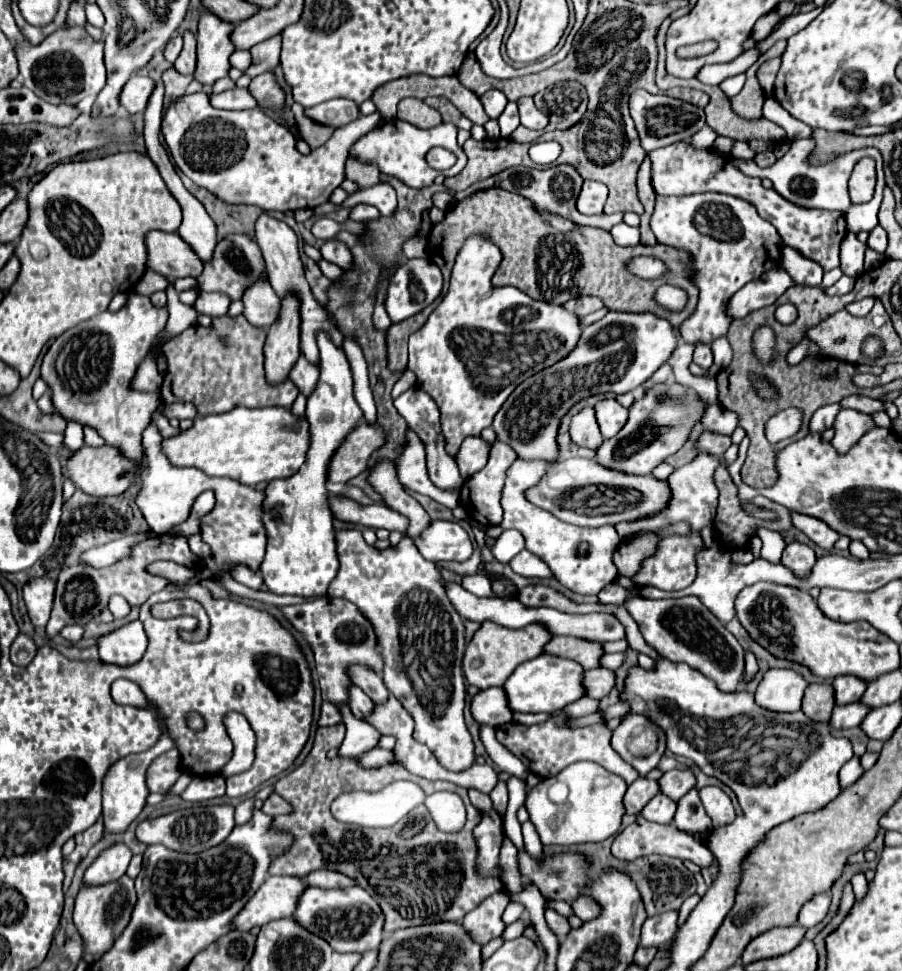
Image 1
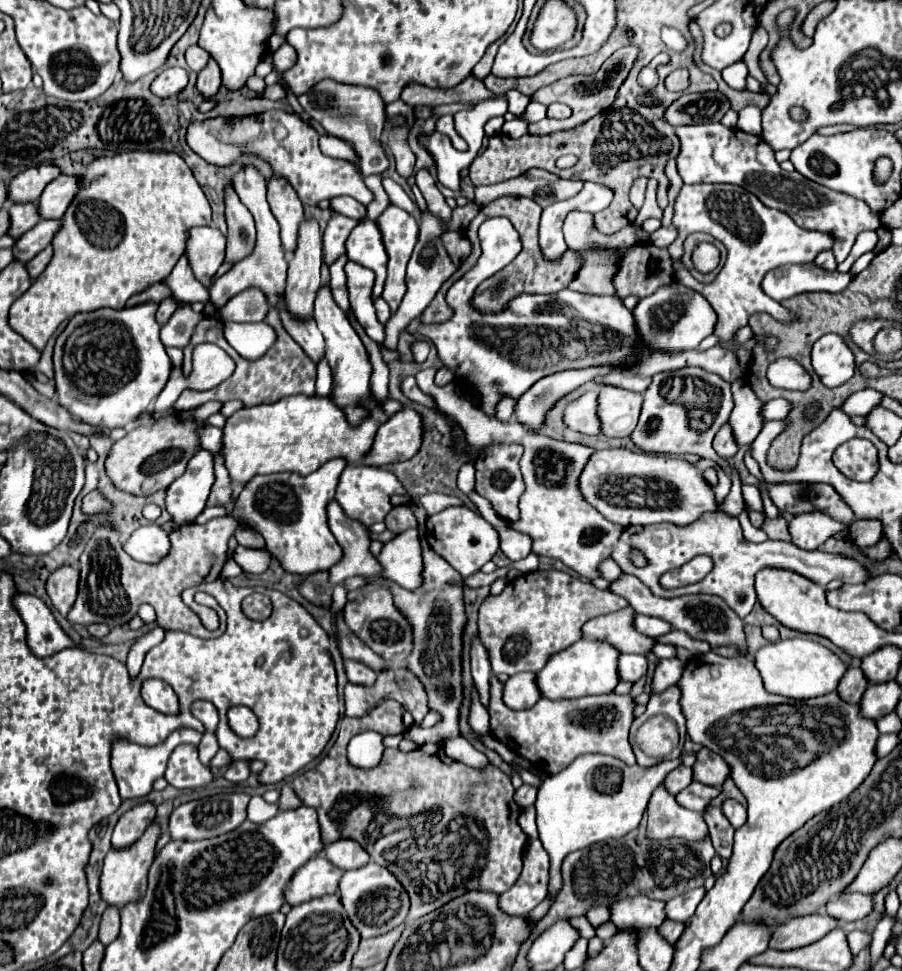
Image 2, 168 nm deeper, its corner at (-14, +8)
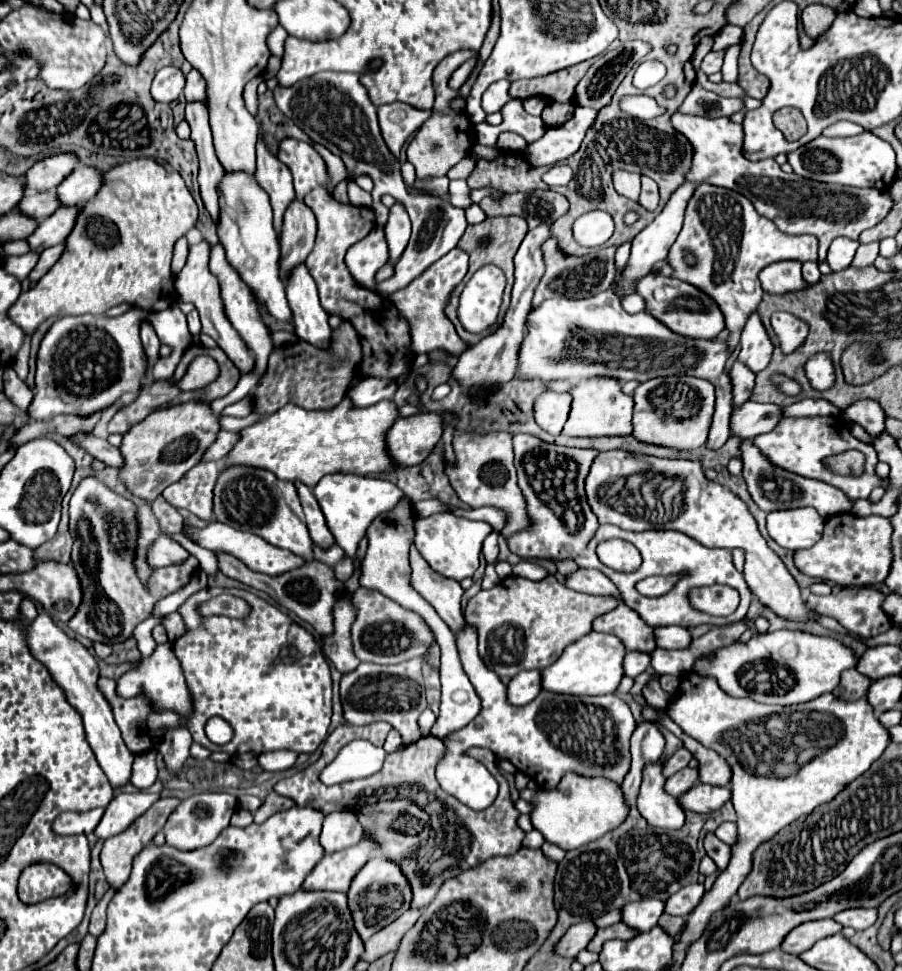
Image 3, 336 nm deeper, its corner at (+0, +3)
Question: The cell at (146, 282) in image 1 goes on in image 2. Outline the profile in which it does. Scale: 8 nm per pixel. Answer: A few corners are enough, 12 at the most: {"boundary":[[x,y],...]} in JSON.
{"boundary":[[181,258],[163,284],[179,302],[203,302],[215,314],[209,288]]}

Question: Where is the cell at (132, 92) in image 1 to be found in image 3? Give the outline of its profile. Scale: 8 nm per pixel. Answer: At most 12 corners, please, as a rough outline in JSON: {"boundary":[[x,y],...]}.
{"boundary":[[179,67],[157,71],[151,95],[159,103],[173,103],[185,87]]}

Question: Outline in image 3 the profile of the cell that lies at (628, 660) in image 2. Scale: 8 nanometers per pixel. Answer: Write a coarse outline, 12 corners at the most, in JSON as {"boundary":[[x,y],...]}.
{"boundary":[[629,651],[625,675],[637,677],[651,665],[651,653]]}

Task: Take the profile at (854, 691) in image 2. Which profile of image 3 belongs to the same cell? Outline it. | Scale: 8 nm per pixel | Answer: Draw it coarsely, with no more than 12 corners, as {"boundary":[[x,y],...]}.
{"boundary":[[857,669],[841,673],[833,695],[857,701],[867,695],[869,677]]}

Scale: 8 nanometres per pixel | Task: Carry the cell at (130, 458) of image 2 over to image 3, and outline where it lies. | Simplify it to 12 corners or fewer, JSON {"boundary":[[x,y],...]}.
{"boundary":[[207,401],[153,411],[123,437],[121,479],[153,503],[221,431]]}

